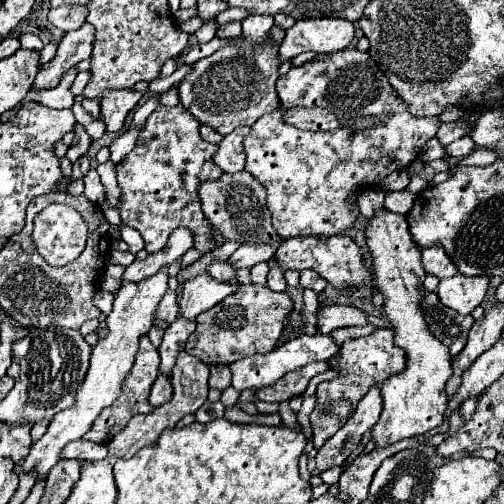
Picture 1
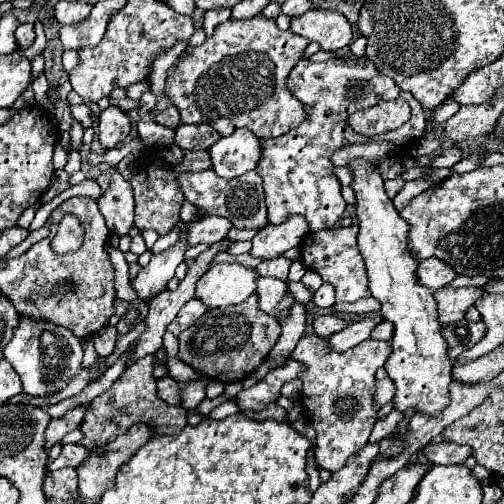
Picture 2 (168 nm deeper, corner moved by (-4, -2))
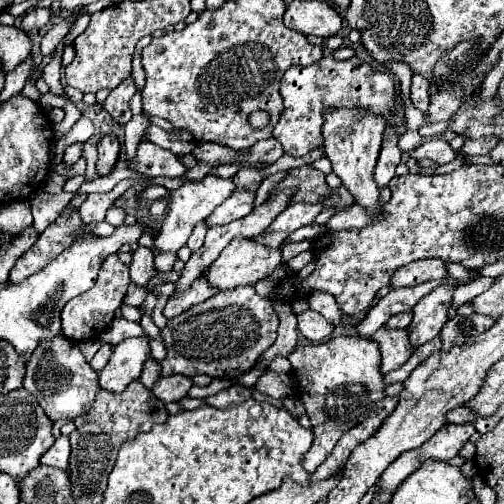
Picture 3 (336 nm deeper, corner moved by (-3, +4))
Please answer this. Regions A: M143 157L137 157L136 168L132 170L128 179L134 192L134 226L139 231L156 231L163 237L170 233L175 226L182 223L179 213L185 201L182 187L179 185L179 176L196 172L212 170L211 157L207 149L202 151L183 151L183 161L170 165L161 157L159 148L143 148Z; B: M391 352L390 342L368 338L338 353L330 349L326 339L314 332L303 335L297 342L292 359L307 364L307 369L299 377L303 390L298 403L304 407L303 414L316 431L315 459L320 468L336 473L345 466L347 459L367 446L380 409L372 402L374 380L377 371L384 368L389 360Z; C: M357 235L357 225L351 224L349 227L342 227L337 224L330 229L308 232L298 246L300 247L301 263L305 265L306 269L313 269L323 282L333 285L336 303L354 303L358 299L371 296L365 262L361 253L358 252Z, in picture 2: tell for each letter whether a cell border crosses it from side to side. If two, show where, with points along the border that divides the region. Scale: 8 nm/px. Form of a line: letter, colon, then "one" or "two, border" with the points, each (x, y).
A: one
B: one
C: one

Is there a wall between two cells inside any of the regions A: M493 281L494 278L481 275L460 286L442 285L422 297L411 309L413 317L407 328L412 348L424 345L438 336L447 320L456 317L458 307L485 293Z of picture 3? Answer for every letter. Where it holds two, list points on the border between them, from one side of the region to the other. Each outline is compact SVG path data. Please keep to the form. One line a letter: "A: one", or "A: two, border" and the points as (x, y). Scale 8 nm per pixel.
A: two, border (455, 287), (451, 294), (450, 302), (447, 305), (447, 319)

